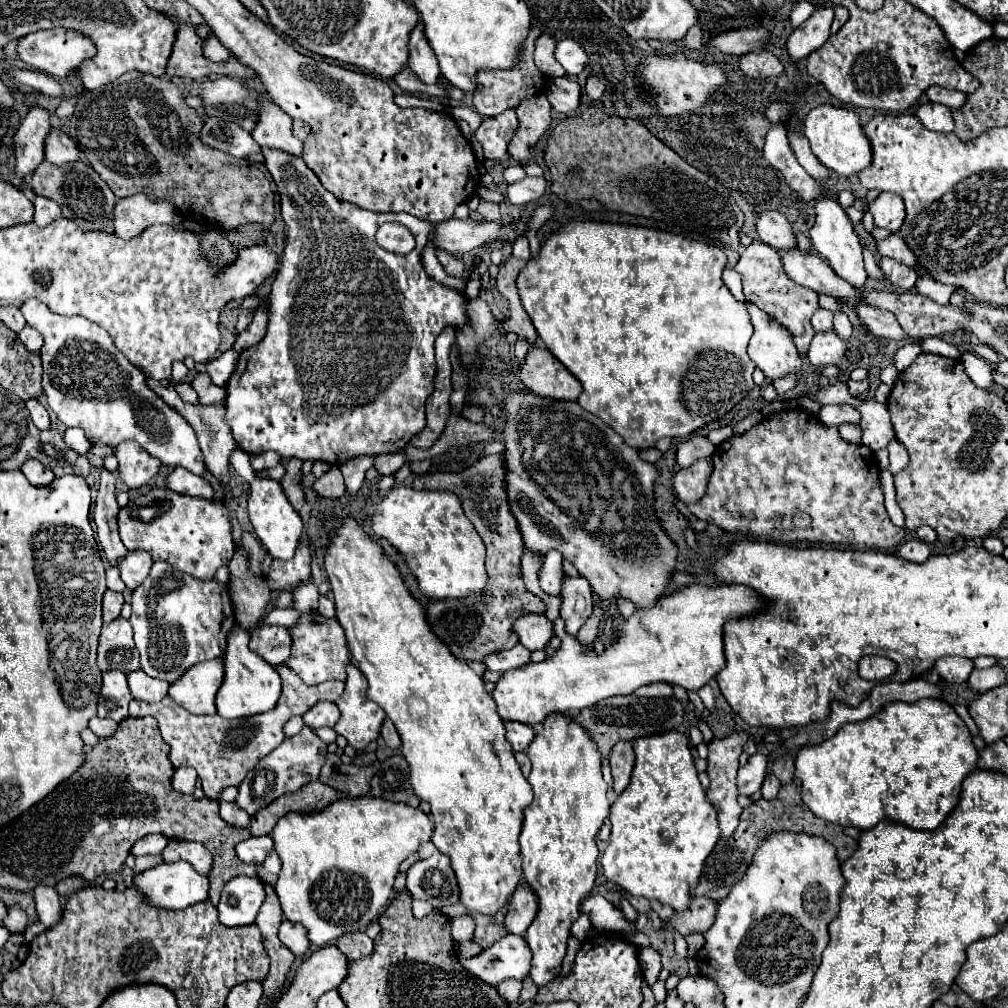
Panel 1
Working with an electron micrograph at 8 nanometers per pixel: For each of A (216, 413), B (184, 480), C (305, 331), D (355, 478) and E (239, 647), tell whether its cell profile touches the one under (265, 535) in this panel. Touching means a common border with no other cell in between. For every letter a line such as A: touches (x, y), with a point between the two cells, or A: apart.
A: touches (229, 458)
B: apart
C: touches (243, 451)
D: apart
E: apart

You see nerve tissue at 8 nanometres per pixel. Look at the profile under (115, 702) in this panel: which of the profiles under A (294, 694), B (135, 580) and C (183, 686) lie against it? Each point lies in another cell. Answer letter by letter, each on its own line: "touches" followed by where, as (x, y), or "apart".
A: touches (128, 707)
B: apart
C: apart

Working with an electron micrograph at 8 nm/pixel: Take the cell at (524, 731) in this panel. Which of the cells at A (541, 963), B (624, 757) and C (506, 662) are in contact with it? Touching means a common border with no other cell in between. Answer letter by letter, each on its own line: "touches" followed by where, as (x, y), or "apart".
A: touches (530, 743)
B: apart
C: apart

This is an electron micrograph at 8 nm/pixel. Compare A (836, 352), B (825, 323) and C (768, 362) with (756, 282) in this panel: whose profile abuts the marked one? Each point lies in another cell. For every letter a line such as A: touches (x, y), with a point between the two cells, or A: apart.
A: touches (809, 344)
B: touches (811, 322)
C: touches (779, 323)

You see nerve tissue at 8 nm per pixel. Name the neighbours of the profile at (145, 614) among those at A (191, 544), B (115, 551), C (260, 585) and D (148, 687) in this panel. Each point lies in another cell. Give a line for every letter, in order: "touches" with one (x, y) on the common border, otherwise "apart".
A: touches (183, 571)
B: apart
C: touches (231, 603)
D: touches (155, 677)

